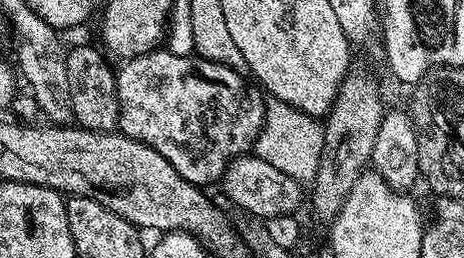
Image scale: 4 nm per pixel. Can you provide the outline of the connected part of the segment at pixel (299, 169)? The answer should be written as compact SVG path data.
M268 98L266 105L263 128L255 139L254 154L269 161L273 169L281 169L281 173L299 180L304 185L310 184L321 165L323 123L316 116L293 109L280 99Z

